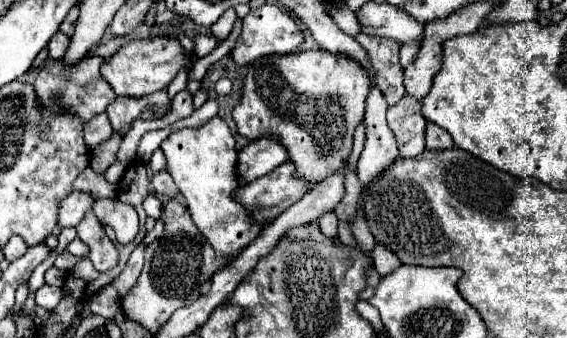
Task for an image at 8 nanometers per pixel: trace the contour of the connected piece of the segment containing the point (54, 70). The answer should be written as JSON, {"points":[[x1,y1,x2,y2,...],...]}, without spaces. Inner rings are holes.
{"points":[[89,56,83,62,79,62,75,68,65,70,59,60,49,60,45,66,37,70,37,78,33,82,35,92,39,100,45,106,59,106,59,110,71,110,75,112,83,122,91,120,95,114,101,114,107,110,107,106,117,98,113,88,105,78,101,78,101,66,107,62,107,58,101,56]]}

